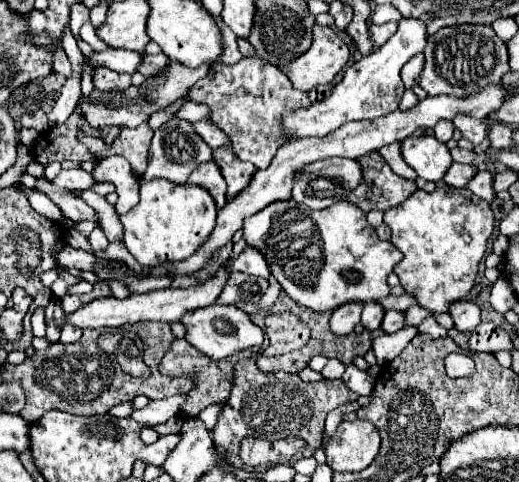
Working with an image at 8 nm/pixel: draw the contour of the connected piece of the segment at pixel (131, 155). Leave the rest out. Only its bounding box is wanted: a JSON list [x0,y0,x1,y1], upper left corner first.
[83,123,153,177]

